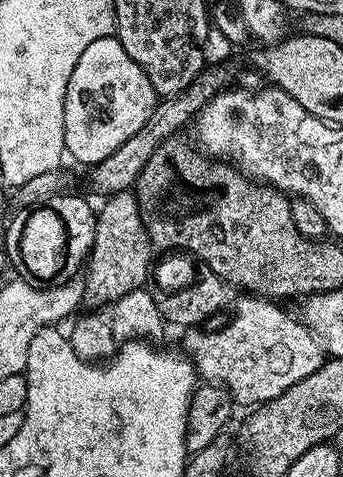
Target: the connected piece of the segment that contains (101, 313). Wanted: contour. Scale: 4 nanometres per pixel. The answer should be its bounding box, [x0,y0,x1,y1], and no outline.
[68,288,164,360]

